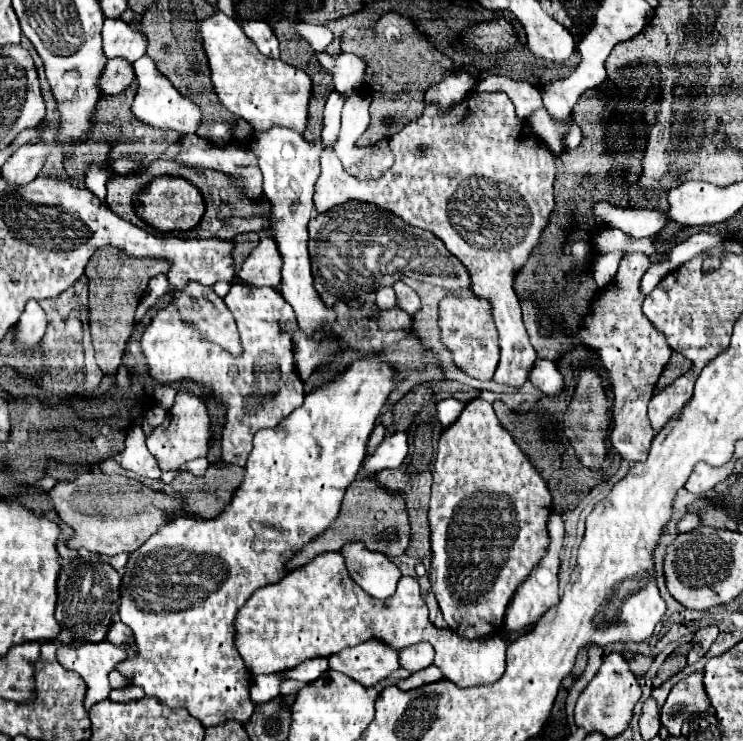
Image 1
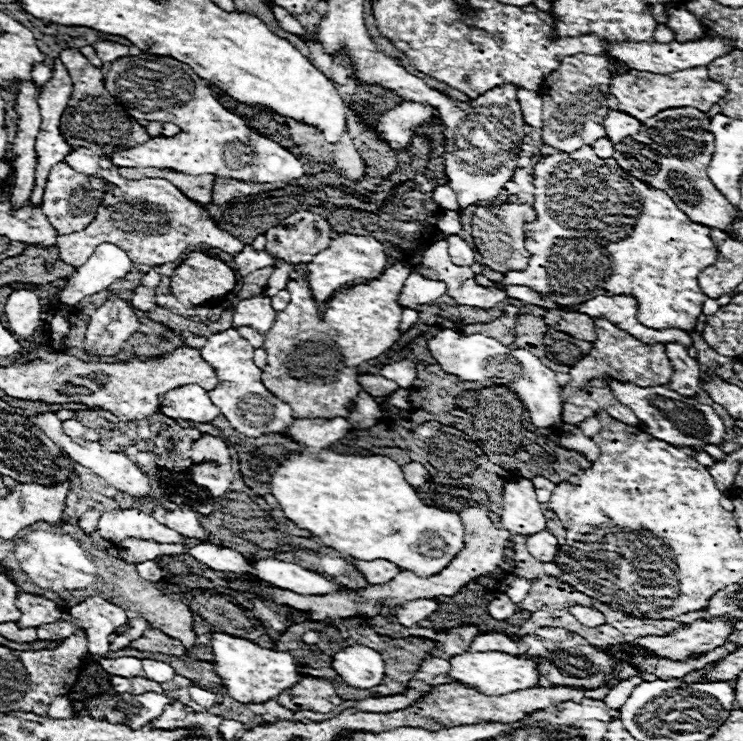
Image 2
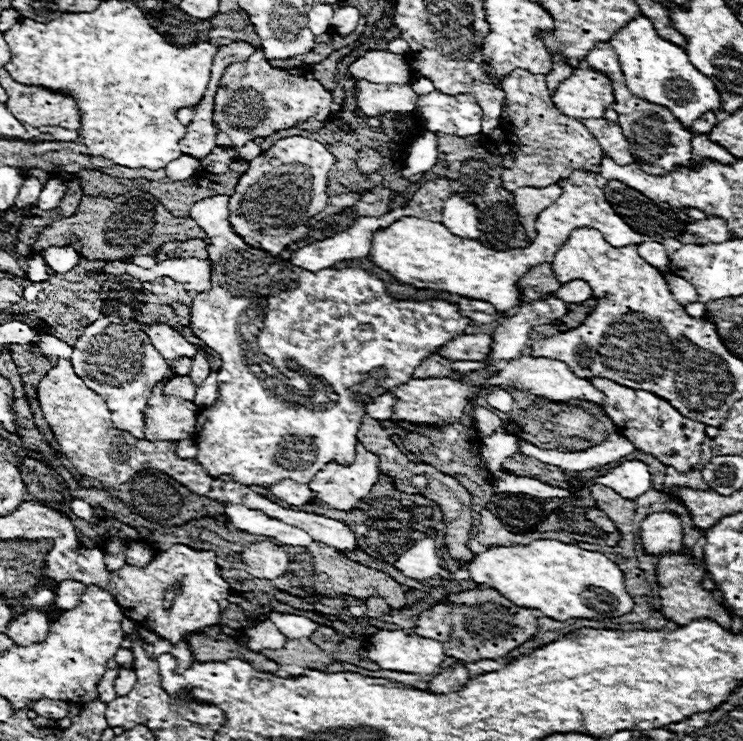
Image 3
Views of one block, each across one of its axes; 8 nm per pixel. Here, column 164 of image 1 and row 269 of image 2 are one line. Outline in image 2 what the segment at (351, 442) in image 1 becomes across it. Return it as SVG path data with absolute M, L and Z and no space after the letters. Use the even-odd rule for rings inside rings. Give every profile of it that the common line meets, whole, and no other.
M580 148L572 154L540 154L534 164L534 196L538 204L546 206L534 208L536 220L524 224L526 250L532 254L530 264L522 272L508 272L504 278L506 284L522 284L544 296L550 294L560 307L566 308L578 306L594 296L628 294L636 298L636 316L648 328L680 328L686 332L696 328L702 304L708 300L698 286L698 272L716 260L708 226L692 222L662 190L642 184L642 192L638 192L628 180L626 170L614 158L598 158L592 148ZM580 206L606 208L608 216L640 216L640 220L636 220L632 234L626 236L628 242L600 246L582 236L578 240L554 240L576 238L574 220L580 220ZM558 270L564 270L564 274L558 274ZM596 274L612 275L596 278Z

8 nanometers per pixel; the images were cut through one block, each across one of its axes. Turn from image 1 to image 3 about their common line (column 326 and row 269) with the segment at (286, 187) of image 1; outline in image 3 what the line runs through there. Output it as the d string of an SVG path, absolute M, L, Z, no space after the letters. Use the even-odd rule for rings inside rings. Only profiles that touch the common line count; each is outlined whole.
M410 203L393 209L386 216L382 218L370 218L370 216L356 216L352 224L348 224L344 230L336 232L332 238L324 238L320 242L314 242L314 244L308 244L304 248L300 248L292 258L290 258L290 264L294 266L300 266L304 270L310 270L310 272L320 272L324 268L332 268L336 262L342 262L342 260L356 260L356 258L366 258L368 256L368 248L370 248L370 236L372 232L376 232L378 228L386 228L390 226L394 220L402 218L407 215L407 210L410 208Z

